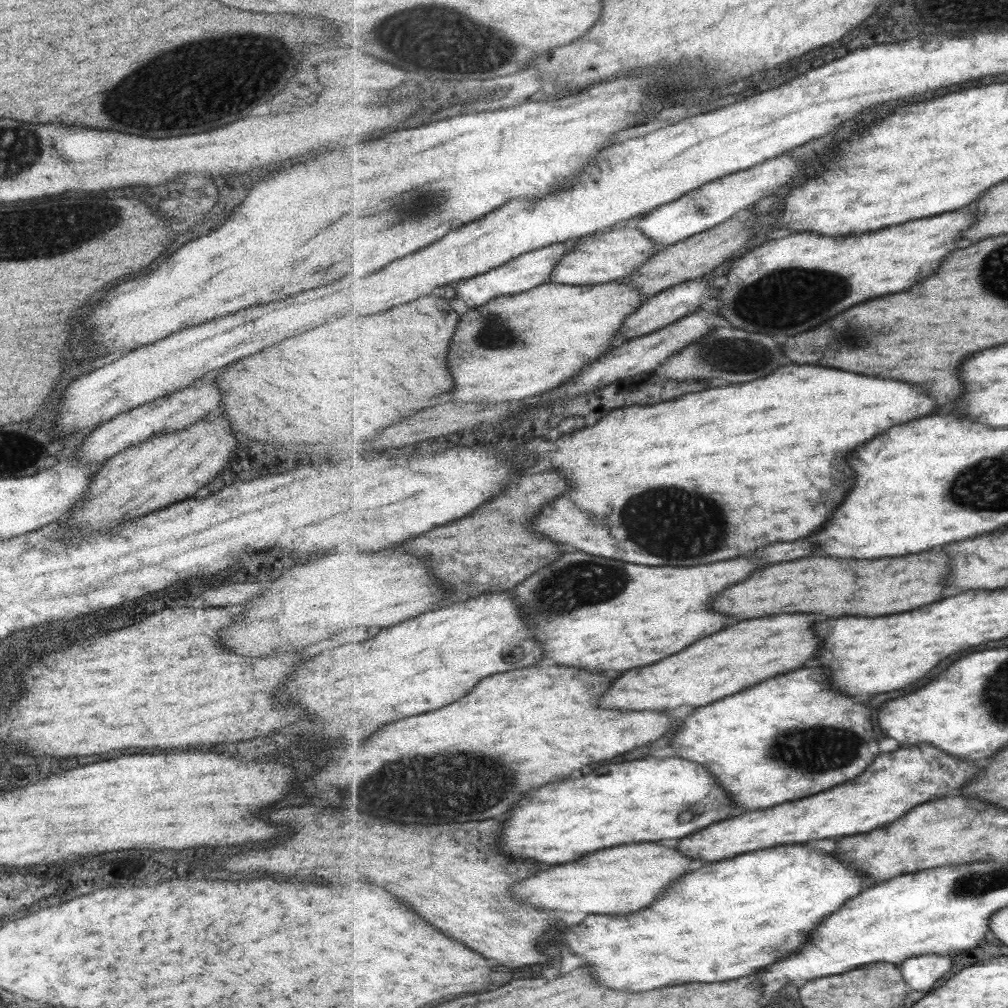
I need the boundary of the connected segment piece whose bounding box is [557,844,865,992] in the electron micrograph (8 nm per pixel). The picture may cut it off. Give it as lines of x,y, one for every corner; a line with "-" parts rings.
781,846
761,852
749,852
733,860
709,864
697,872
683,876
683,880
665,888
665,898
641,912
625,915
593,915
571,932
557,938
585,956
587,964
595,968
601,984
617,992
645,992
663,986
677,986
687,982
725,982
761,972
765,966
797,954
811,932
839,906
865,890
865,874
823,850
809,846

